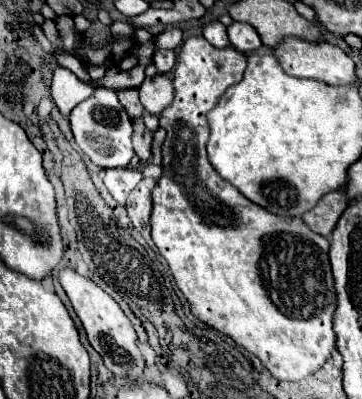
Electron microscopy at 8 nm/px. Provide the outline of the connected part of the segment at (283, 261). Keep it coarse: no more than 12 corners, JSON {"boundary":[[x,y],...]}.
{"boundary":[[181,44],[151,236],[191,312],[297,382],[335,350],[329,240],[209,164],[247,58]]}

